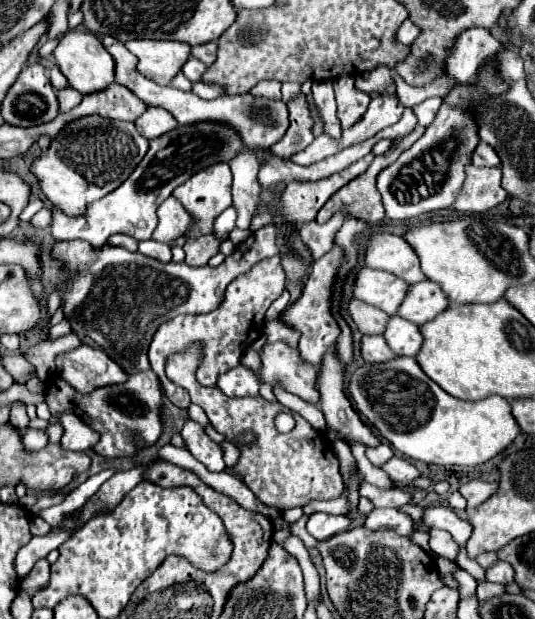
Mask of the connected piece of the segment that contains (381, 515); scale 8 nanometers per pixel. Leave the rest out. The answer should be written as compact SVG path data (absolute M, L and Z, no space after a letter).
M375 508L367 514L365 528L369 530L389 528L401 536L409 536L413 532L413 520L409 514L399 512L397 508Z

